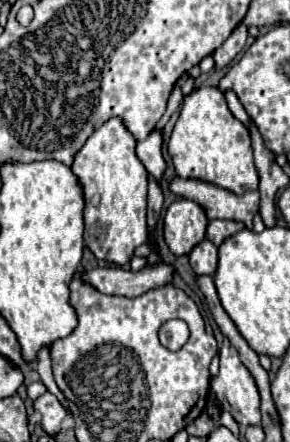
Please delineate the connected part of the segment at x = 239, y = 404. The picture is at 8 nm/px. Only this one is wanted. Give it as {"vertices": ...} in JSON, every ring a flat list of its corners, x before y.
{"vertices":[[224,338,220,348,220,372,212,380,212,390,222,402,222,408,230,412,238,424,260,424,260,394,256,382,228,338]]}

